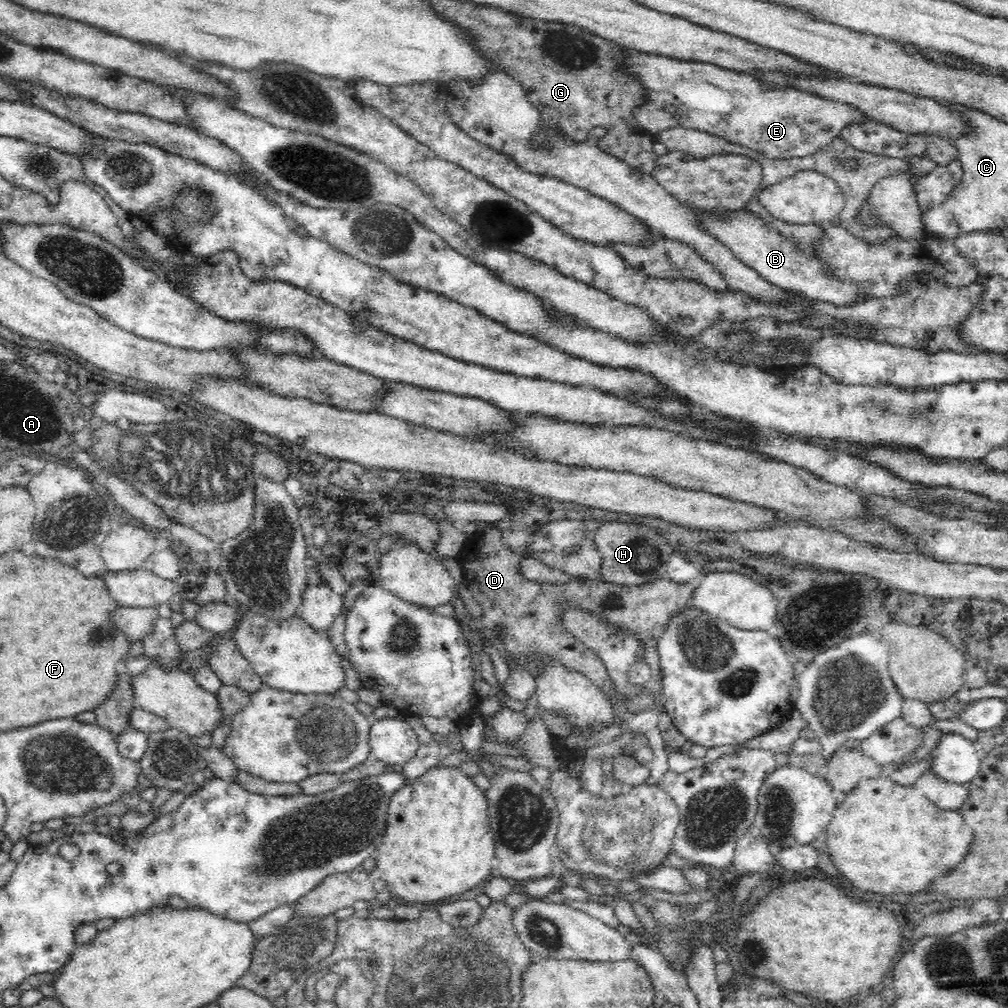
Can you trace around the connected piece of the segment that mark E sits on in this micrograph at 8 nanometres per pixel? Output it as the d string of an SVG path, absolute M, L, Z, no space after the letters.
M629 51L630 71L636 73L649 88L649 102L640 107L635 116L640 127L644 127L653 136L672 128L708 132L728 143L749 148L764 155L767 159L797 159L818 152L832 138L839 136L846 128L856 123L870 123L872 118L866 116L859 108L840 100L828 100L813 92L806 92L799 87L789 85L767 84L752 74L737 73L710 64L694 61L681 61L667 56L642 51Z

